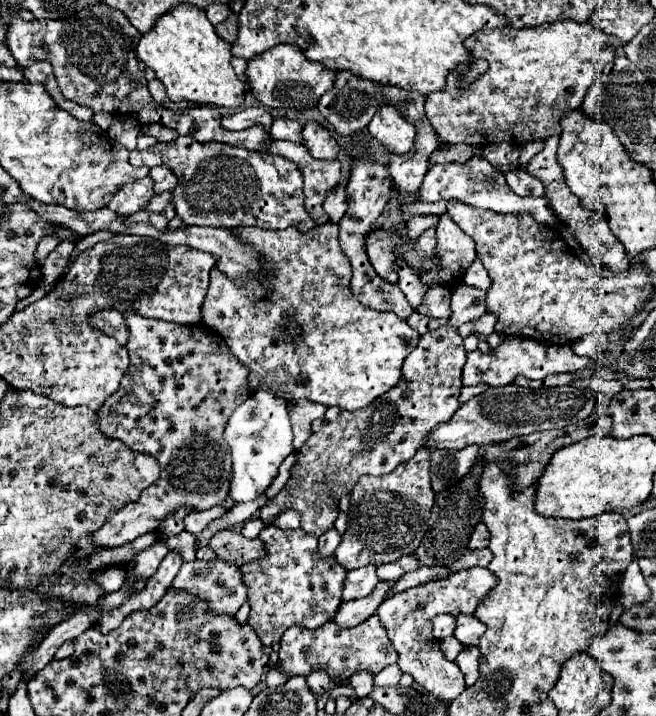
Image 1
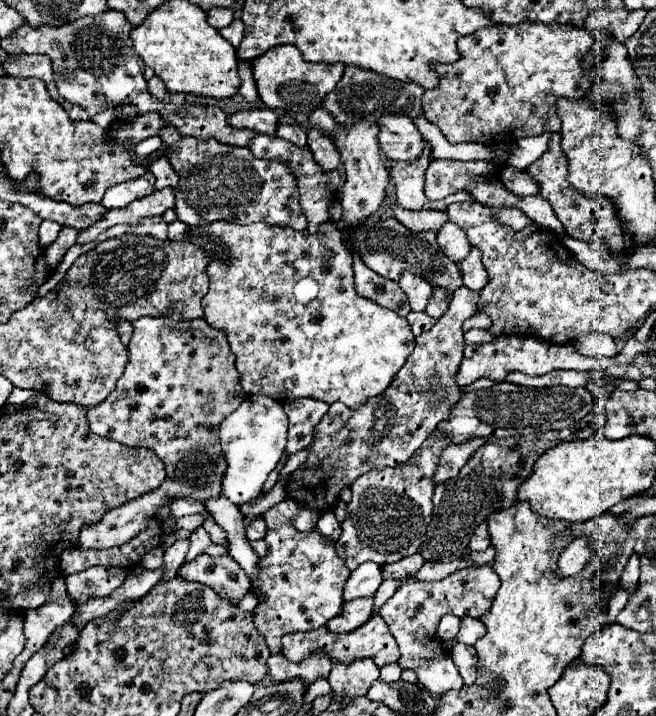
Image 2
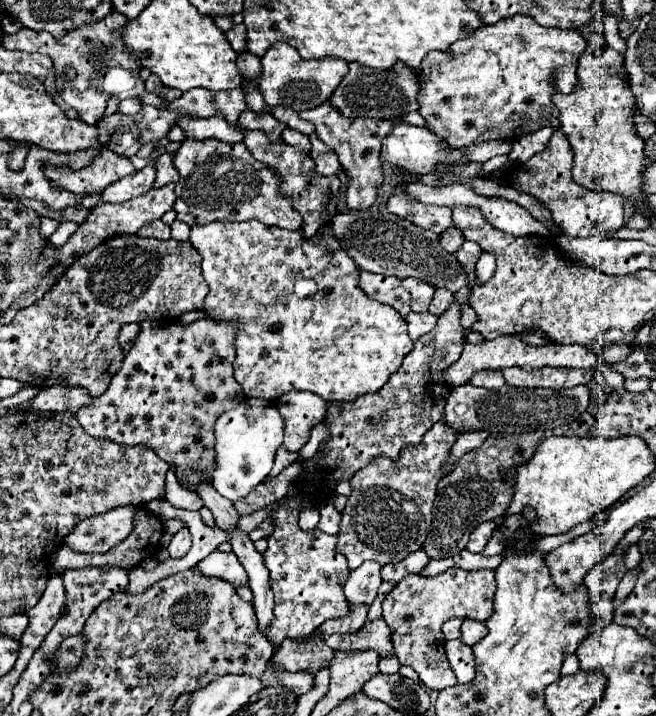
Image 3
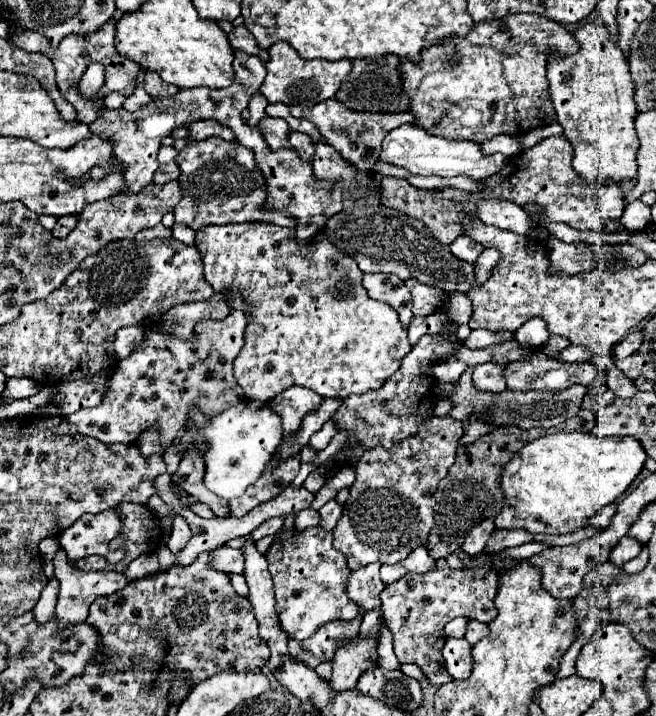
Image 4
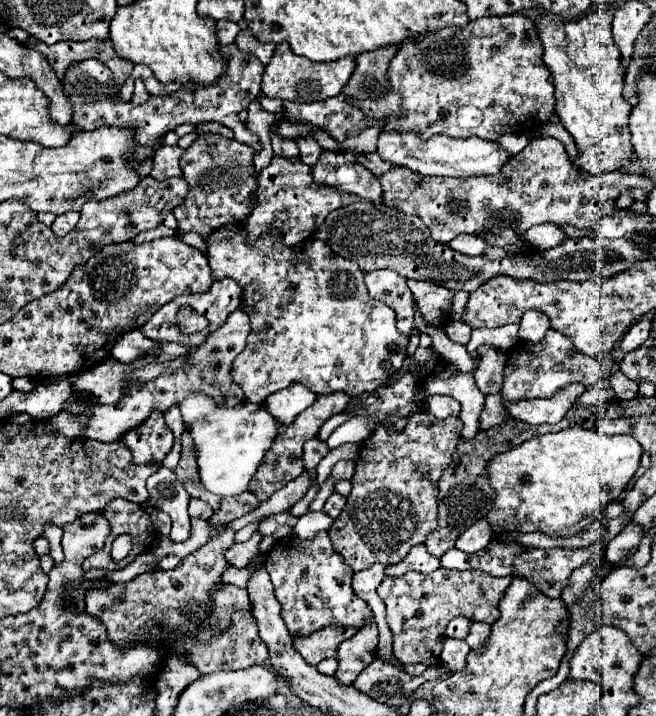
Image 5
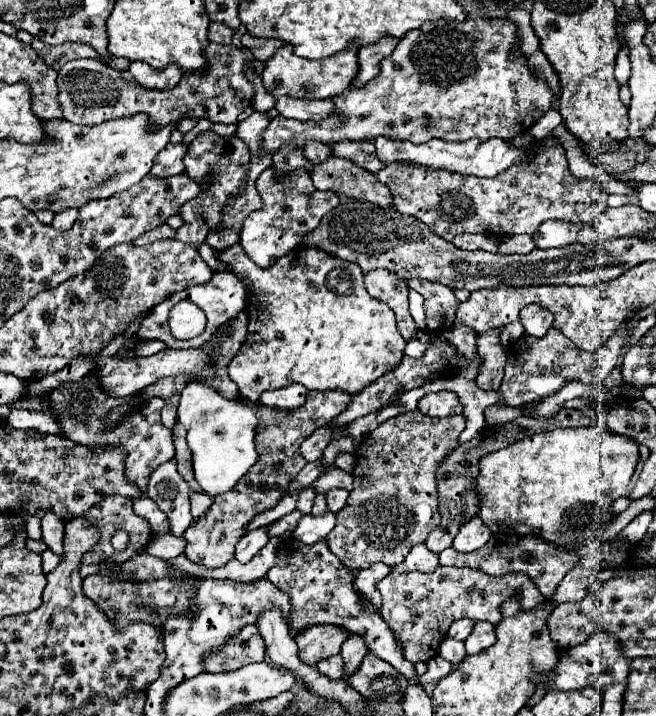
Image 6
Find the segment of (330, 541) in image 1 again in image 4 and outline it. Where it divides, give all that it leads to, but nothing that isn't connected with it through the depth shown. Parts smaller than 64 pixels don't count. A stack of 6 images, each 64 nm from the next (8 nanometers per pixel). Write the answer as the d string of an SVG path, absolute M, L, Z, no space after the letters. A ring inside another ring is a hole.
M328 500L318 512L322 516L322 524L320 526L326 528L326 530L332 530L336 526L340 514L342 514L342 504L338 500Z

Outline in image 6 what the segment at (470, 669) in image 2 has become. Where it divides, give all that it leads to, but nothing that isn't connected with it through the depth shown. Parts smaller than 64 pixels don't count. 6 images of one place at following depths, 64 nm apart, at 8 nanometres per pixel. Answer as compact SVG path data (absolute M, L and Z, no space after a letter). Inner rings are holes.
M446 636L440 644L440 650L438 654L446 660L450 660L454 666L460 664L464 658L466 658L466 652L464 652L464 642L462 640L456 640L456 638L450 638Z

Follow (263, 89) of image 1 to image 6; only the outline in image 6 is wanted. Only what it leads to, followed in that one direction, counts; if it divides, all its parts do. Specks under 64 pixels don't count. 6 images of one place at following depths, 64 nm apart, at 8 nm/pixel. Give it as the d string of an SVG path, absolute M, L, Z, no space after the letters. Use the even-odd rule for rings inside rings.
M352 42L344 50L332 54L328 58L322 58L322 60L300 58L292 52L292 44L284 44L266 62L266 68L262 72L262 80L264 80L264 88L274 98L296 96L296 98L306 98L306 100L322 100L322 98L332 98L332 96L344 92L354 82L358 70L360 70L358 46Z

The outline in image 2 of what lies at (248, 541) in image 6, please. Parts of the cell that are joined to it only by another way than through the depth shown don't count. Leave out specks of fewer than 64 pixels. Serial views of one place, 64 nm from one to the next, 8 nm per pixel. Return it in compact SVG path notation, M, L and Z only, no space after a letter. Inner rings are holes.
M230 554L226 556L198 556L194 562L184 564L178 572L186 580L208 584L210 588L216 588L222 592L222 596L228 596L234 604L240 602L240 598L252 588L250 578L244 576L244 570L236 560L232 560Z

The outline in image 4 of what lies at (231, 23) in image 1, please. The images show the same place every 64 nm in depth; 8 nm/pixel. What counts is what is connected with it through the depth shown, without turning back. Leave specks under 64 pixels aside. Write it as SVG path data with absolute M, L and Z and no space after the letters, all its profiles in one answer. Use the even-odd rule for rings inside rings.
M236 26L236 28L234 28L234 32L230 34L230 46L236 48L236 50L242 50L242 52L246 52L246 54L254 54L254 56L258 56L262 62L268 60L268 50L258 48L256 38L248 32L246 26Z

